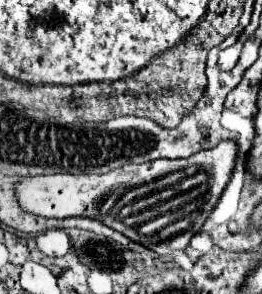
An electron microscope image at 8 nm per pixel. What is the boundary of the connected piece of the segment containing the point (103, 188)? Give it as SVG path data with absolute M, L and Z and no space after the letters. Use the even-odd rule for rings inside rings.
M220 141L214 149L200 151L186 159L156 159L142 165L126 165L106 175L44 175L24 177L16 185L20 207L40 217L90 217L106 223L128 239L156 251L170 255L188 247L190 239L200 231L212 207L218 203L234 171L238 153L236 141ZM174 221L184 223L180 235L156 235Z

